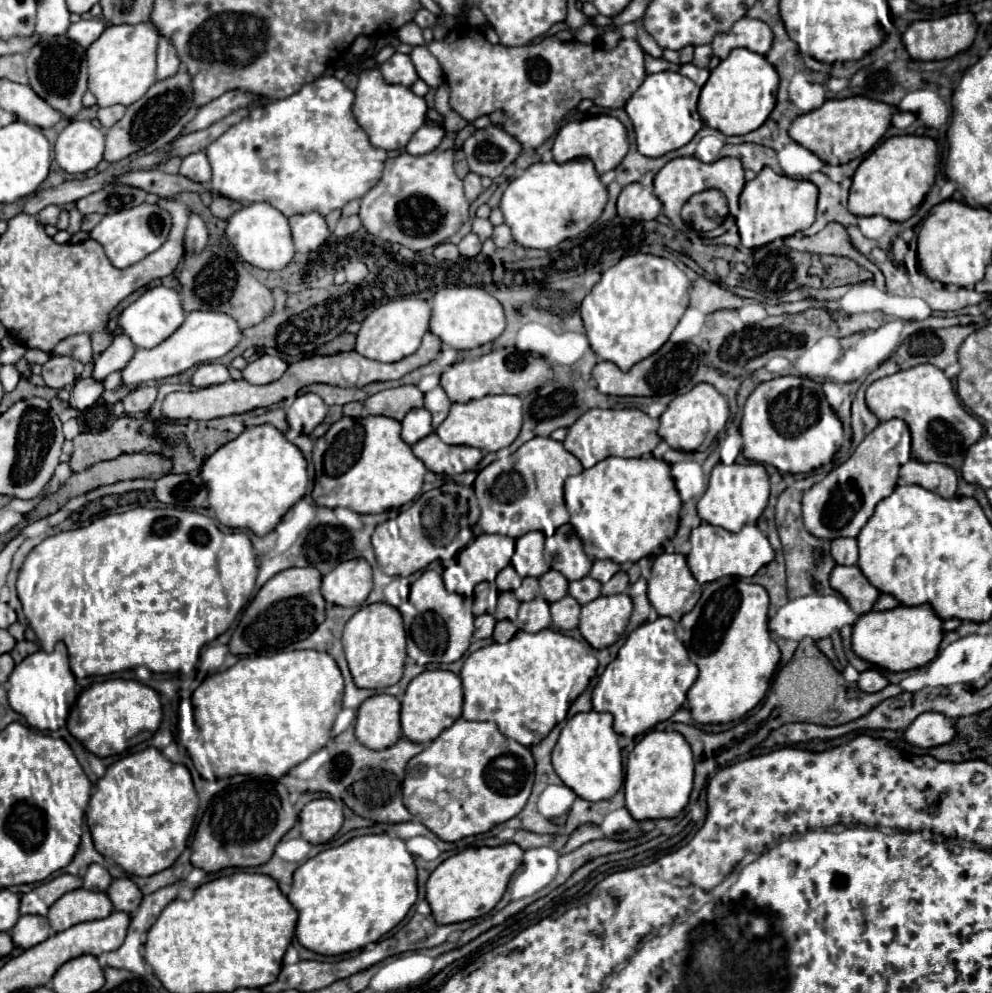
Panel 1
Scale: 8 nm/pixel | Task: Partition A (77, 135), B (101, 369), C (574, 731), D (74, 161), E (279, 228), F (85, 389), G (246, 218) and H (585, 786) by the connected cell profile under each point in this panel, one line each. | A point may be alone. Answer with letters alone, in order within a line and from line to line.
A D
B
C H
E G
F

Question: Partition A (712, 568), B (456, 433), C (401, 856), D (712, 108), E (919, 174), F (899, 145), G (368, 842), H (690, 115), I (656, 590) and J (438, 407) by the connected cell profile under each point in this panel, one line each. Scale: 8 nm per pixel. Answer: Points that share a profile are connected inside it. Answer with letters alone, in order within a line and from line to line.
A
B
C G
D
E F
H
I
J

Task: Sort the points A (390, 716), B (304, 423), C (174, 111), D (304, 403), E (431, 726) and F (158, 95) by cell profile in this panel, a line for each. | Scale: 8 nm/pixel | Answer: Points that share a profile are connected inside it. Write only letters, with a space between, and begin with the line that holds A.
A
B D
C F
E

